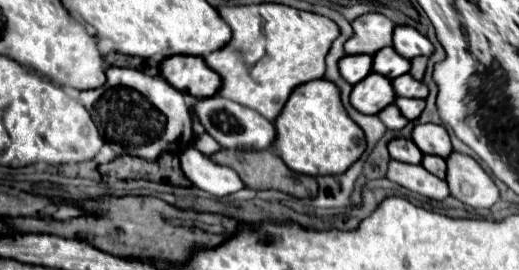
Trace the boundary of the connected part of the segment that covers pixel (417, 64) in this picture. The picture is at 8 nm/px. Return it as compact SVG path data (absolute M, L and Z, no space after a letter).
M415 57L415 59L411 59L411 71L409 71L409 75L415 77L415 79L423 79L425 67L427 67L427 57Z

